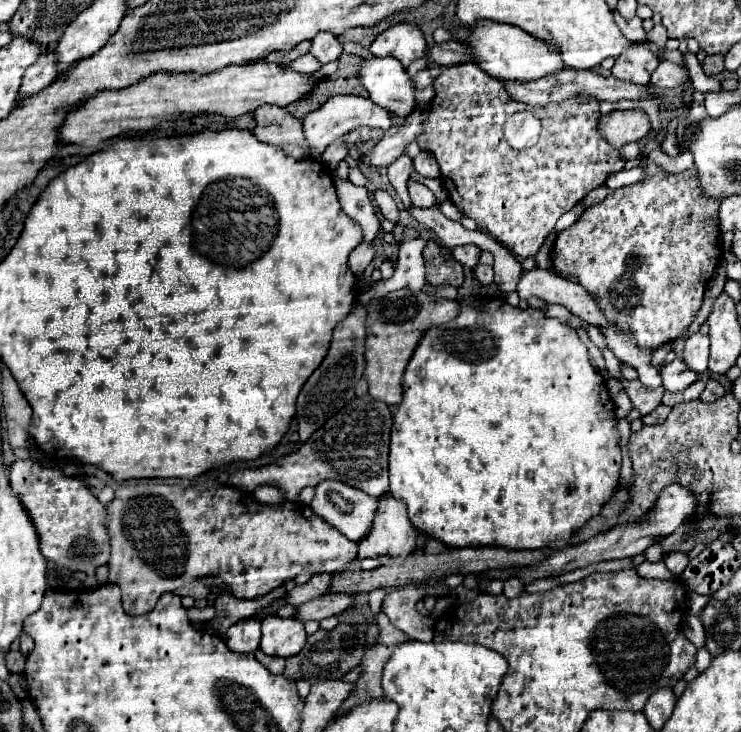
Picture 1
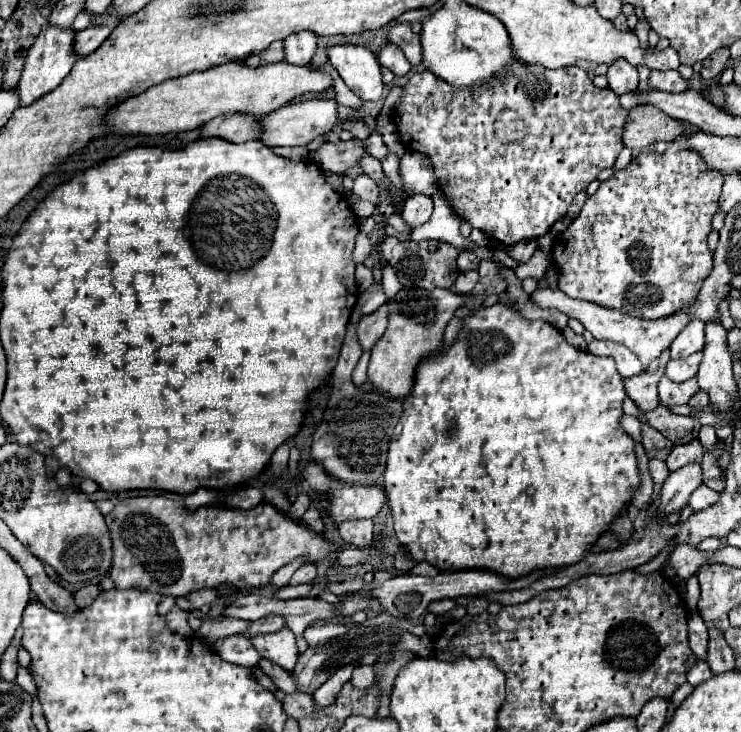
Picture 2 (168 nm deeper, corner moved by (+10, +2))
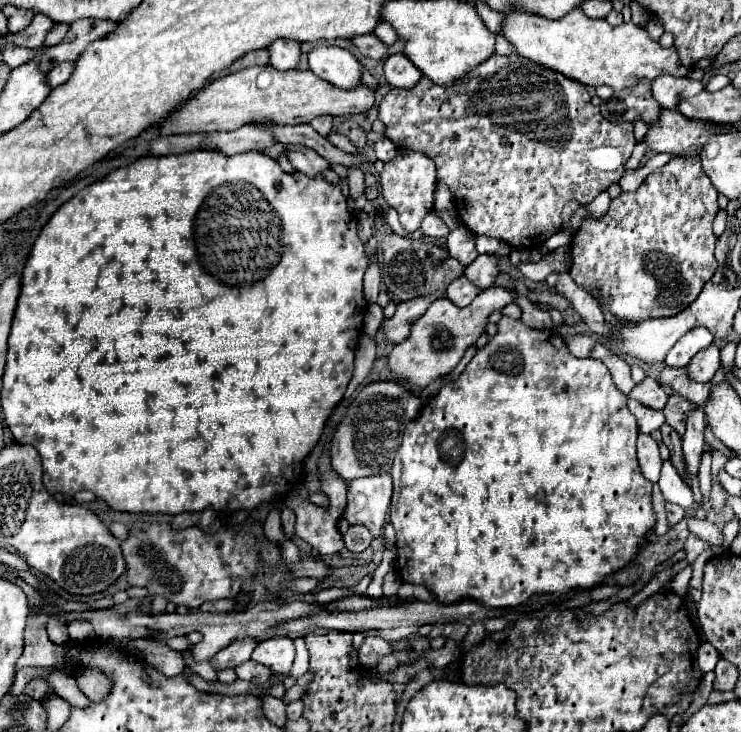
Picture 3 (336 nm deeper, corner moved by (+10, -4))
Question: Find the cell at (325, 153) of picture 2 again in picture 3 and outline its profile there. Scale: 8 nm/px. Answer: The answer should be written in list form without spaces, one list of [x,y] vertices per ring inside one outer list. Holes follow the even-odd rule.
[[[288,146],[286,156],[290,158],[292,166],[294,166],[298,172],[302,172],[302,174],[306,174],[306,176],[310,176],[310,178],[314,178],[314,176],[318,176],[318,174],[324,174],[324,172],[330,168],[330,162],[328,162],[326,158],[322,158],[322,156],[320,156],[316,150],[312,150],[312,148]]]

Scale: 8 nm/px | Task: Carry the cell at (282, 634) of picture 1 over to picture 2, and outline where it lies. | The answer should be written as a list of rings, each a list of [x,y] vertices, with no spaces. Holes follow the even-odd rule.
[[[286,626],[272,634],[260,634],[252,638],[252,644],[260,652],[262,658],[282,666],[284,670],[292,672],[292,666],[296,666],[298,650],[296,650],[296,636]]]

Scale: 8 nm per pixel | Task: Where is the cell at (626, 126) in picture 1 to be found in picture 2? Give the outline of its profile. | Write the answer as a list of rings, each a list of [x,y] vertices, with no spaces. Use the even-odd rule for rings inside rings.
[[[646,104],[630,110],[624,126],[624,146],[644,148],[654,142],[672,142],[684,134],[684,124],[670,118],[660,108]]]

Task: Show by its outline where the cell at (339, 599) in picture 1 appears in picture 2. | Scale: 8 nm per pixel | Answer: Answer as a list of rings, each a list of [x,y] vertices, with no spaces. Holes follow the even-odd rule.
[[[268,614],[256,622],[252,622],[246,632],[242,632],[246,638],[254,638],[256,634],[270,634],[270,632],[276,632],[284,626],[284,618],[282,616],[274,616],[274,614]]]

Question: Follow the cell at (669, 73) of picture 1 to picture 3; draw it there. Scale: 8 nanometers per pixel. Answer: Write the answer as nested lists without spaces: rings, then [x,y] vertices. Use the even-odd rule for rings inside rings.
[[[658,76],[656,80],[652,80],[654,100],[662,108],[670,108],[670,110],[676,110],[680,100],[696,96],[702,90],[704,90],[704,84],[700,80],[674,78],[674,76]]]

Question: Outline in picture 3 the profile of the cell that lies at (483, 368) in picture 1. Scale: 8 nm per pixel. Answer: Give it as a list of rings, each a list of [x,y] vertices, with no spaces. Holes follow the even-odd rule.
[[[502,316],[496,328],[496,334],[486,346],[478,348],[464,372],[456,380],[446,382],[438,396],[422,408],[420,416],[406,426],[402,446],[398,448],[390,470],[394,480],[390,522],[398,536],[396,568],[402,580],[428,586],[442,604],[452,604],[470,596],[490,608],[514,608],[538,592],[562,596],[574,588],[594,588],[596,582],[602,584],[612,572],[636,556],[644,534],[654,526],[654,512],[650,504],[652,482],[644,478],[636,458],[636,418],[628,410],[628,398],[614,384],[606,364],[594,358],[576,358],[568,350],[558,350],[552,342],[554,334],[550,330],[528,328],[522,320]]]

